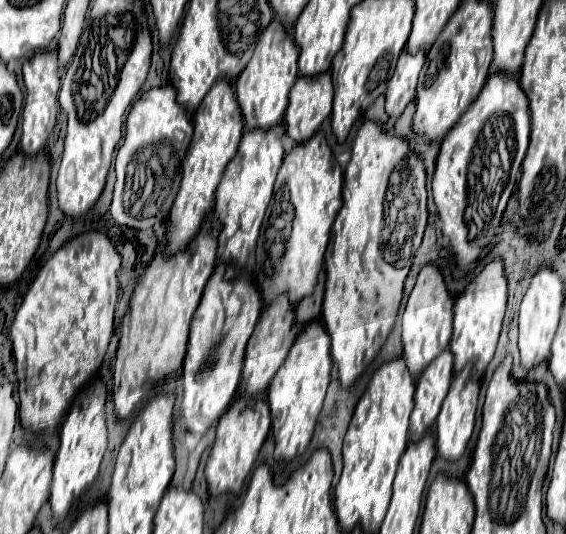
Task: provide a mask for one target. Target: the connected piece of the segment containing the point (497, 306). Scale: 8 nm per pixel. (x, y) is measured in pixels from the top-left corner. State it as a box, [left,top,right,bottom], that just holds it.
[449,259,507,379]

